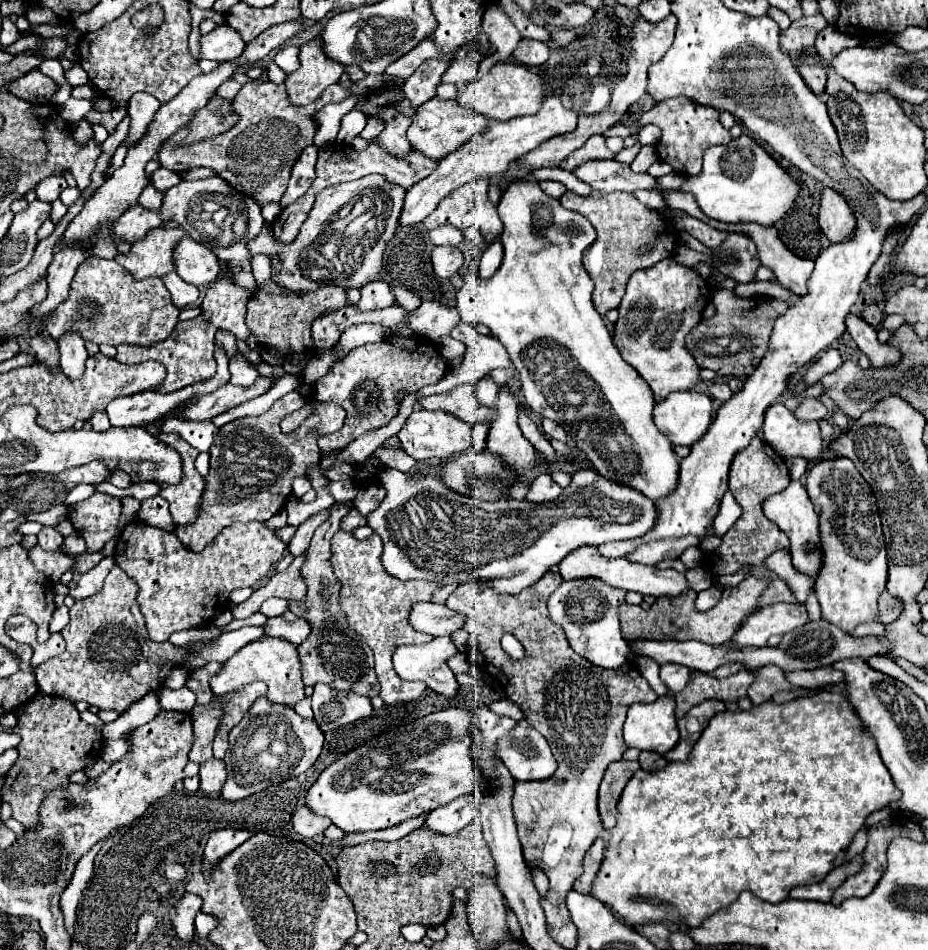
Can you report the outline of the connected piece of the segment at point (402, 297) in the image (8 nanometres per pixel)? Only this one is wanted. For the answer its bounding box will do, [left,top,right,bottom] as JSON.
[391,285,421,313]

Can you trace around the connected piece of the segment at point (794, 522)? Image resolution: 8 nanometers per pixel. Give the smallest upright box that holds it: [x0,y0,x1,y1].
[763,481,823,577]

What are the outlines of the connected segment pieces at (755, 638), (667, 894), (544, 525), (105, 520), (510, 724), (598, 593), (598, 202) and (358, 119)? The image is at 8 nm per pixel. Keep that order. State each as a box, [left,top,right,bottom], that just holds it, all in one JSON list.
[[731,603,809,647],[591,691,901,927],[367,469,657,595],[67,493,121,553],[307,707,515,833],[547,579,633,669],[559,191,679,315],[339,109,367,145]]

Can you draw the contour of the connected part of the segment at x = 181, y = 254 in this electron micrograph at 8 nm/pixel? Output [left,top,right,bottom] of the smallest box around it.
[175,237,223,287]

